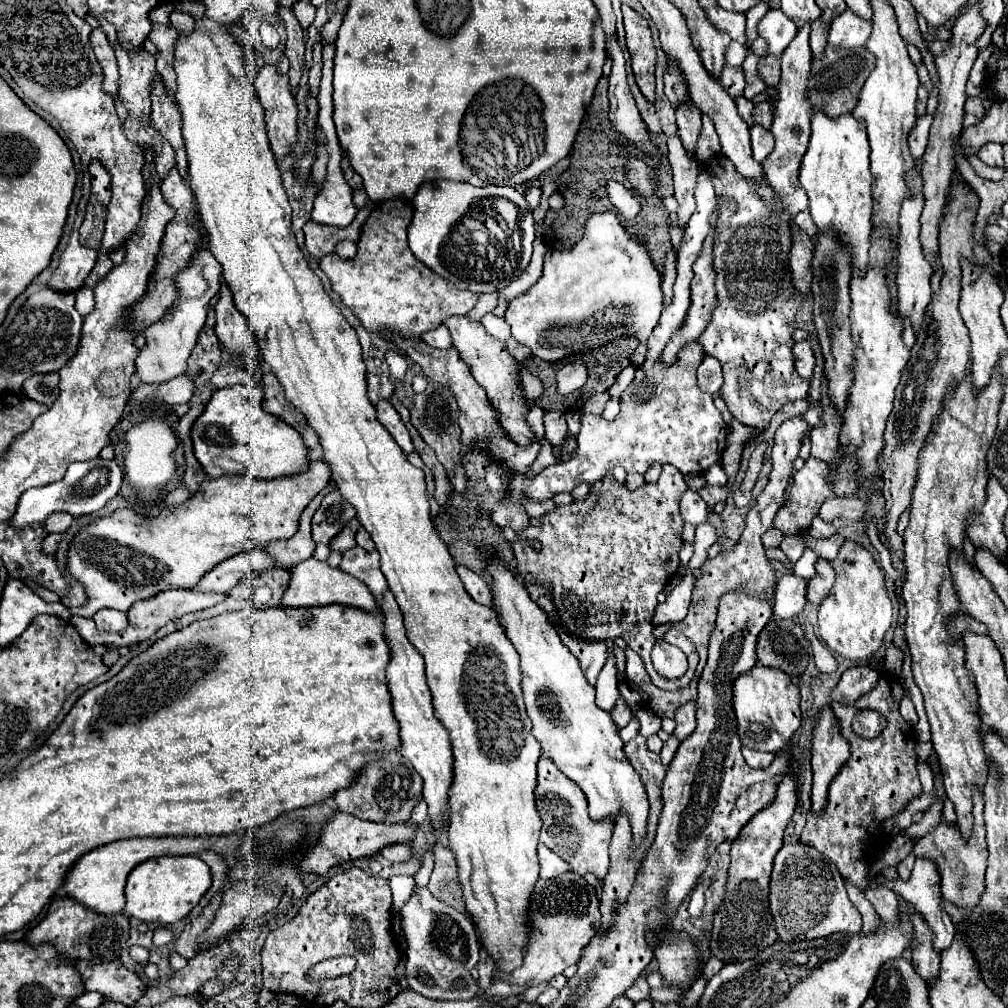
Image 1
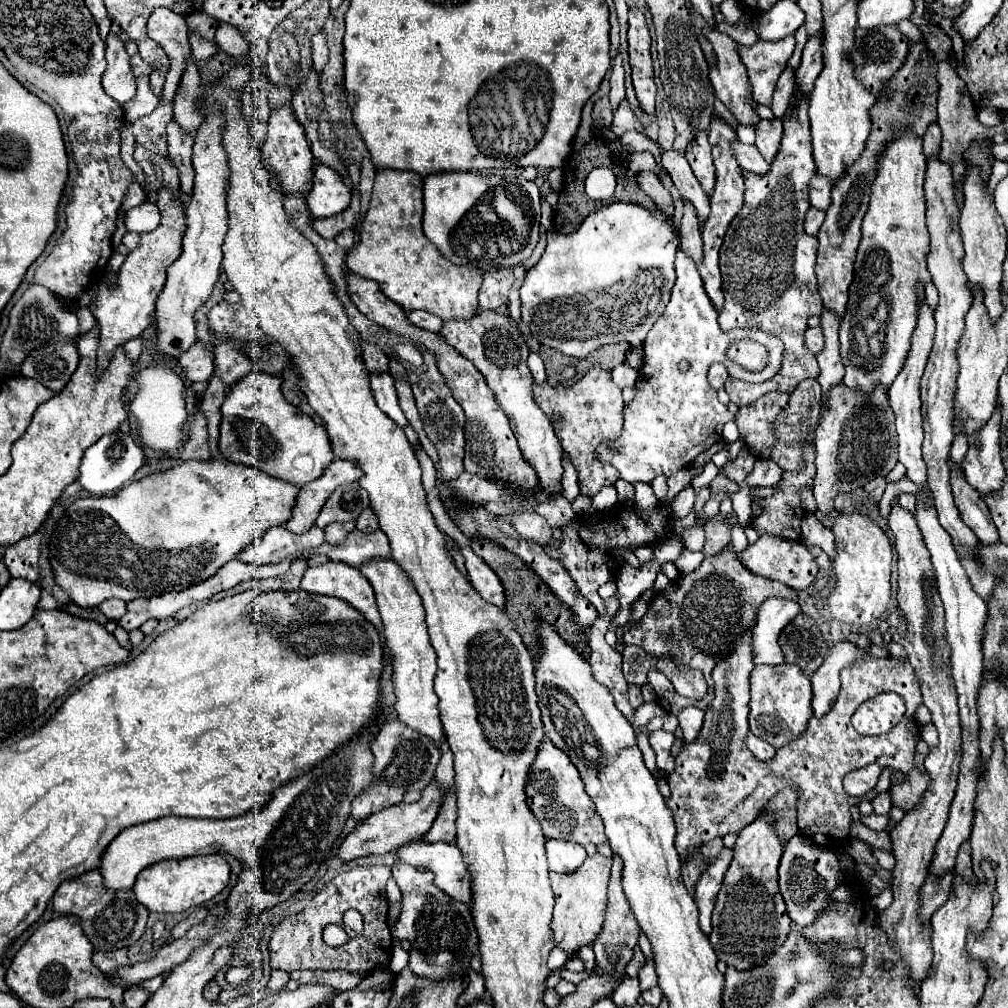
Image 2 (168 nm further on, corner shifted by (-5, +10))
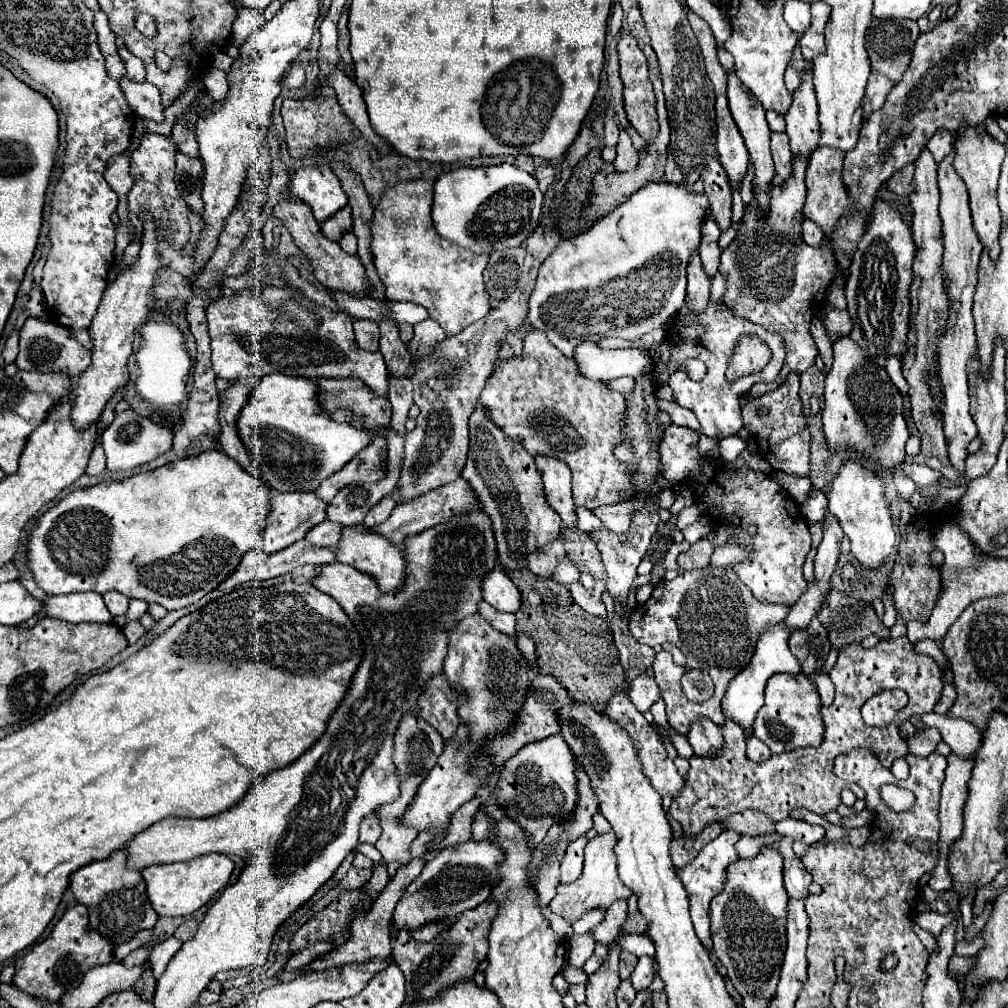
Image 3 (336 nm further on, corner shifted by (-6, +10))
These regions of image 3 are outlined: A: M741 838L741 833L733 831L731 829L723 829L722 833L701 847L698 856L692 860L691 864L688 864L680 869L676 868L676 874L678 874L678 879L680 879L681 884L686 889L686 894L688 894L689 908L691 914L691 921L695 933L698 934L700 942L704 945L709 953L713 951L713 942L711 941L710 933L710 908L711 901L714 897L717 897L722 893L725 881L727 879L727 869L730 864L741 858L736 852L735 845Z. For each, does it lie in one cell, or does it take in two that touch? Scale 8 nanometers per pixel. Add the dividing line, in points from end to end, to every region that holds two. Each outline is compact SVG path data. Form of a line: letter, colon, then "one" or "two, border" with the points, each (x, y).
A: one

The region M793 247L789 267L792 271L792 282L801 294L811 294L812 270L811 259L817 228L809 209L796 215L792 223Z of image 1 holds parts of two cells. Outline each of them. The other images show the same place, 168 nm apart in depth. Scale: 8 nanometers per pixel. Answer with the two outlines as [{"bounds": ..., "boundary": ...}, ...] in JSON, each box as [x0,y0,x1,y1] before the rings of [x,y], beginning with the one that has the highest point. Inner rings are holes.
[{"bounds":[794,209,817,240],"boundary":[[[805,209],[796,215],[794,224],[797,228],[800,228],[803,233],[806,234],[810,240],[815,240],[817,237],[817,228],[812,220],[812,216],[809,209]]]},{"bounds":[789,223,814,294],"boundary":[[[792,223],[793,247],[789,267],[792,271],[792,282],[801,294],[811,294],[812,270],[811,259],[814,240],[810,240],[800,228]]]}]

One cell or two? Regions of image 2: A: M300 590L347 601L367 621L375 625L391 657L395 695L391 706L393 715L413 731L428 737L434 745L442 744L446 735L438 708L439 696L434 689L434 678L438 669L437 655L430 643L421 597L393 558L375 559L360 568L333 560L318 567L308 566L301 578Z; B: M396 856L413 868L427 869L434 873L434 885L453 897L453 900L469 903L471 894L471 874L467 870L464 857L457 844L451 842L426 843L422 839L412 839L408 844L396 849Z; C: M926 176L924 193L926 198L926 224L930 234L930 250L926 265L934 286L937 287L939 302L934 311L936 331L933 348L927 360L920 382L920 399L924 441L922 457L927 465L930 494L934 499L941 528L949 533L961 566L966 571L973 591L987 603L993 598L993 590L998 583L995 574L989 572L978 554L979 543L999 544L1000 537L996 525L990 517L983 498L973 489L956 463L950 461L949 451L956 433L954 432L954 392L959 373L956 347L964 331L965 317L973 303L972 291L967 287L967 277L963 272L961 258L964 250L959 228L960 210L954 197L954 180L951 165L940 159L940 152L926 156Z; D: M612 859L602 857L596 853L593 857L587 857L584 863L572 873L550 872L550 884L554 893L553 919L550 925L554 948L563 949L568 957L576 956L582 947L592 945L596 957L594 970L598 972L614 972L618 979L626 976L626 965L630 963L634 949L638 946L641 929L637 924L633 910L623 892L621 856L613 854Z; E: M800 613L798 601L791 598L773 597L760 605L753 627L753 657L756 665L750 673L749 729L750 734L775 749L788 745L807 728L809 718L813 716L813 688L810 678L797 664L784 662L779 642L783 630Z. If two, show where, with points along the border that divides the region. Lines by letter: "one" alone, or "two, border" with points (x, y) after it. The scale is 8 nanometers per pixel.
A: two, border (360, 568), (360, 572), (367, 579), (374, 593), (383, 628), (383, 640)
B: one
C: two, border (950, 461), (950, 486), (954, 503), (960, 518), (973, 531), (979, 542)
D: two, border (610, 859), (611, 865), (607, 881), (605, 914), (601, 928), (592, 944)
E: two, border (783, 661), (781, 664), (758, 664), (756, 666)

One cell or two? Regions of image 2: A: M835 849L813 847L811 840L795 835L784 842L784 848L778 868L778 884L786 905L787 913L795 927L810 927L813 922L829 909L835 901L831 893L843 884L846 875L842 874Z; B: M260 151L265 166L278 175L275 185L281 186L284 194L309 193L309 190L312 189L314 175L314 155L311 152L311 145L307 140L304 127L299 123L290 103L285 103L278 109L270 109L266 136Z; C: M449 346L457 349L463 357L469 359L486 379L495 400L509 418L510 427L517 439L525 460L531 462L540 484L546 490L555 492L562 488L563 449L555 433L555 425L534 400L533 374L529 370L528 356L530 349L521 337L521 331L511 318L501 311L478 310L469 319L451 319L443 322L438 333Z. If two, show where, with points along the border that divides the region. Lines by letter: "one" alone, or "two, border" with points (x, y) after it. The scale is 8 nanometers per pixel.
A: one
B: one
C: one

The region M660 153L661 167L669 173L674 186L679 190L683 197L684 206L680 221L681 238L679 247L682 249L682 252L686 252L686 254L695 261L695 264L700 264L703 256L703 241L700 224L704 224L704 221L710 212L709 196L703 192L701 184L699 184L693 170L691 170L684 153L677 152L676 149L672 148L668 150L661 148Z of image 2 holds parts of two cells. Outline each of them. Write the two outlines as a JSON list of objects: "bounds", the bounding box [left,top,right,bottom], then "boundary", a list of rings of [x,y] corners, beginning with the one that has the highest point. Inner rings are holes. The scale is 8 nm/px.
[{"bounds":[660,148,710,224],"boundary":[[[661,148],[660,153],[661,167],[671,176],[674,186],[683,197],[682,200],[694,205],[700,224],[704,224],[710,212],[709,196],[703,192],[684,153],[672,148],[668,150]]]},{"bounds":[680,200,703,264],"boundary":[[[683,200],[683,212],[680,224],[680,248],[682,252],[686,252],[695,264],[700,264],[703,256],[703,241],[698,220],[697,212],[694,205],[689,201]]]}]

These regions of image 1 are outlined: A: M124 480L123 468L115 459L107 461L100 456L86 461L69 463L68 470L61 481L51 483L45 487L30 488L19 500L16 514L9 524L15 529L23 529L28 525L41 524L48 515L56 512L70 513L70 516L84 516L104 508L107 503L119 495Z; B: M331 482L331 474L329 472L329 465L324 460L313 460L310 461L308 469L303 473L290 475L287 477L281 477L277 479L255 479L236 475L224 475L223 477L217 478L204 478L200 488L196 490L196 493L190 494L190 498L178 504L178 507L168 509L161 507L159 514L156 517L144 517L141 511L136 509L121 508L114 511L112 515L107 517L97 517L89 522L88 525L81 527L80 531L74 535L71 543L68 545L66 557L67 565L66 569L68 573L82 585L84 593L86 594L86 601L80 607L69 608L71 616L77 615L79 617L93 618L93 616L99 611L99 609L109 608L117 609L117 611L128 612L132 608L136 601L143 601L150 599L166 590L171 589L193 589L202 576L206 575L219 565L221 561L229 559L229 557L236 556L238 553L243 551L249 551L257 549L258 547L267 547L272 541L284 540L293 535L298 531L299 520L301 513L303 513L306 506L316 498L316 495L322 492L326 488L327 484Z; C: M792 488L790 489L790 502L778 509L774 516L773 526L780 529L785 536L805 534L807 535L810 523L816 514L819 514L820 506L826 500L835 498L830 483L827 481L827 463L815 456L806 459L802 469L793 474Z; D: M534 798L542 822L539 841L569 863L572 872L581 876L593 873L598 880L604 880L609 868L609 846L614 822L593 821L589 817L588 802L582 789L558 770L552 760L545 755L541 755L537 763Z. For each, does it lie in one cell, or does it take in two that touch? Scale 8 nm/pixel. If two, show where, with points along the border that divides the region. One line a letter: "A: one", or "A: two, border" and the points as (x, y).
A: one
B: one
C: one
D: one

